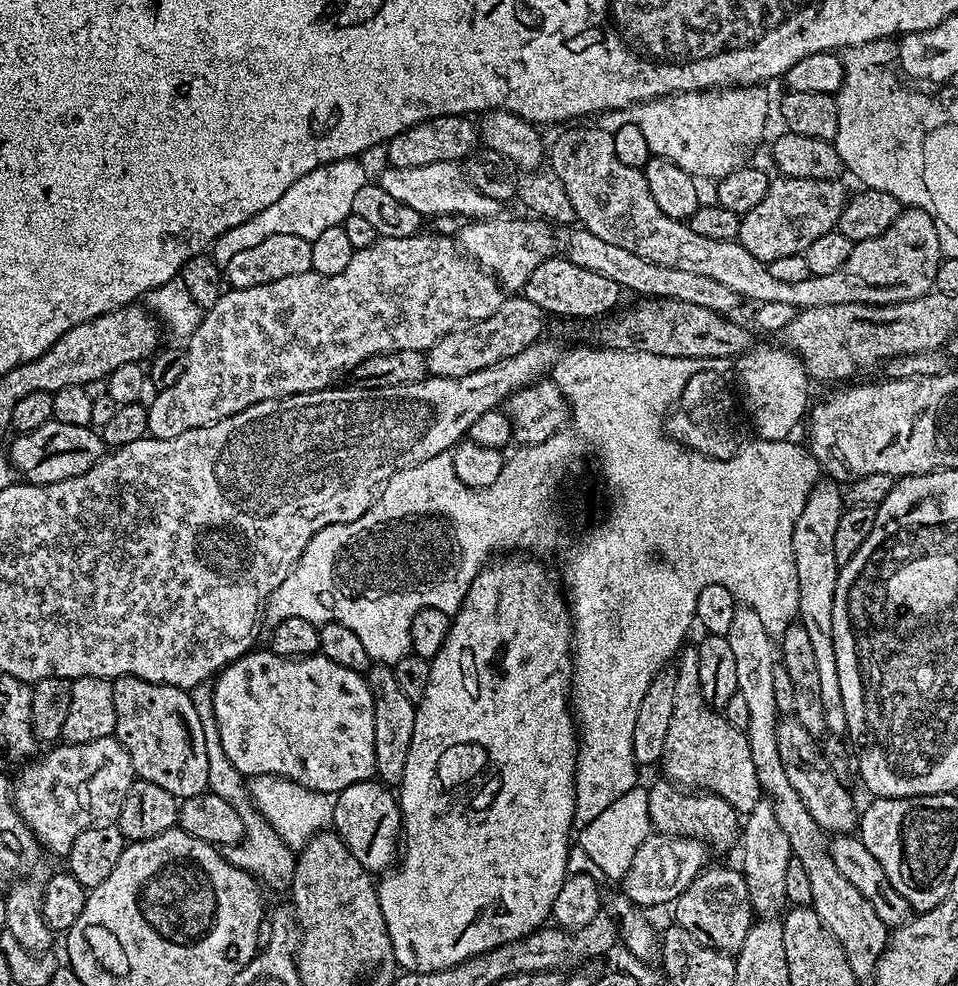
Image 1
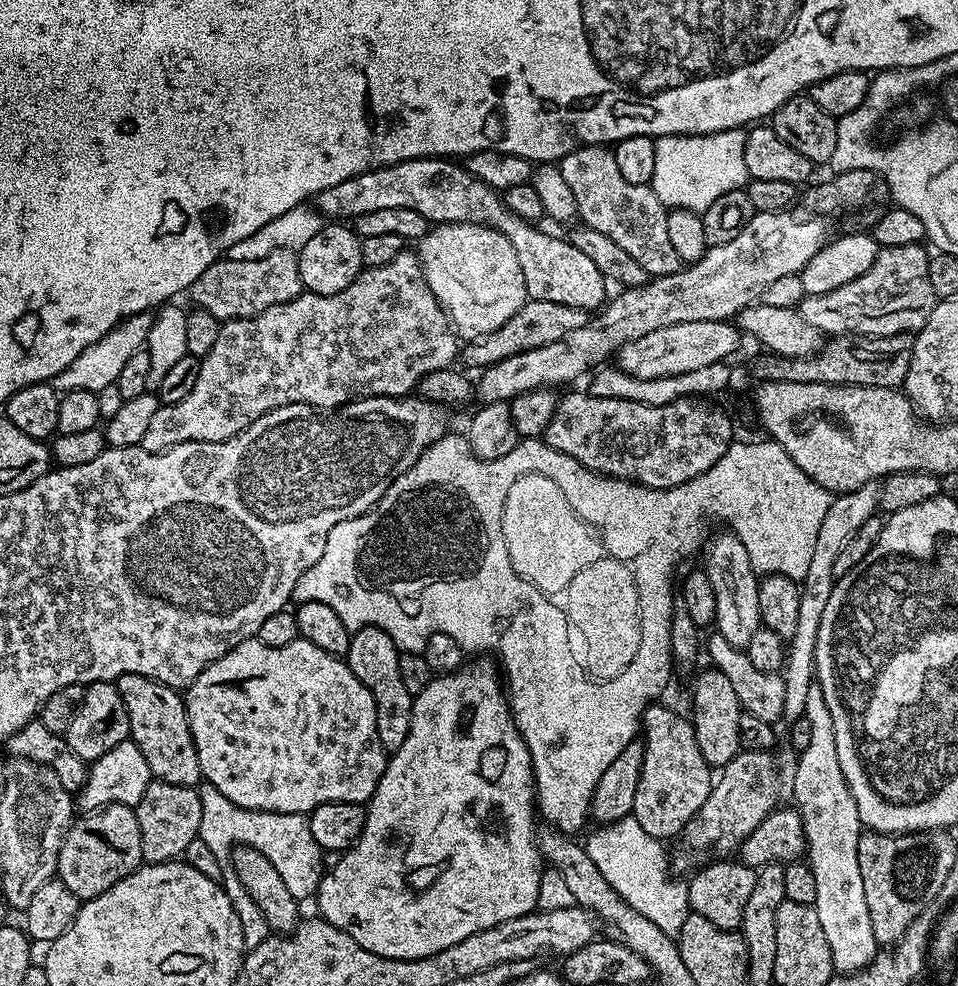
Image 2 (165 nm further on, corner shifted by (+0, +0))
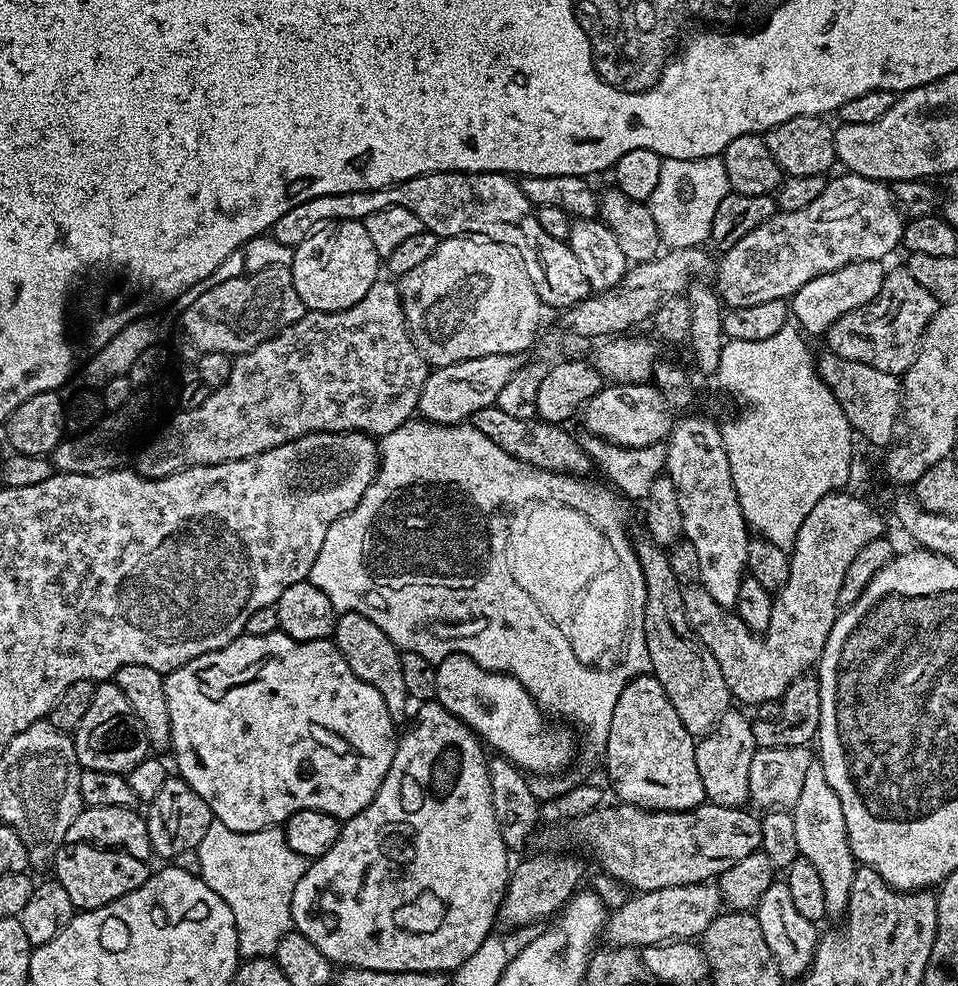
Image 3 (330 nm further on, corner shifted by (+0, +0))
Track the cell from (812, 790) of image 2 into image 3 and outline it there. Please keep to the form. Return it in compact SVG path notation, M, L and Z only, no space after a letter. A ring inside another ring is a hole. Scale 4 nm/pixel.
M814 762L810 770L806 770L802 794L798 794L798 802L791 809L791 813L794 818L794 831L798 837L798 850L801 856L814 865L814 870L818 870L822 878L828 916L843 917L848 911L850 886L854 882L858 861L853 856L848 841L846 818L842 818L842 802L838 802L838 794L834 794L830 782L826 782L826 770L819 762Z

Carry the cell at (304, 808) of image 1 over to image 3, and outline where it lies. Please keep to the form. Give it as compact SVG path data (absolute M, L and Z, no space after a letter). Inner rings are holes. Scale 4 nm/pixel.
M214 822L196 848L194 859L200 879L226 902L226 906L230 906L230 914L234 914L241 957L271 957L278 942L282 942L287 932L293 931L294 886L298 886L302 874L306 874L310 866L302 854L290 850L283 827L239 832Z

